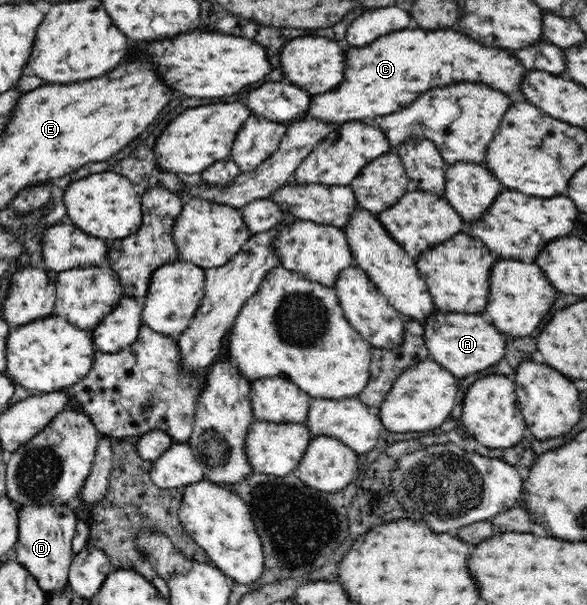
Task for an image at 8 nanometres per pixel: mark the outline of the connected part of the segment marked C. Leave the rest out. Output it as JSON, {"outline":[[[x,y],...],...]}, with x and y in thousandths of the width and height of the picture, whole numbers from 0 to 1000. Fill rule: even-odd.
{"outline":[[[688,48],[654,58],[627,78],[600,78],[586,88],[586,131],[567,145],[545,155],[528,155],[521,197],[542,195],[545,202],[583,207],[601,198],[622,200],[685,183],[736,144],[760,144],[763,137],[802,132],[825,136],[831,144],[855,150],[876,167],[891,165],[886,134],[896,111],[871,84],[818,74],[811,66],[775,48],[722,51]]]}

